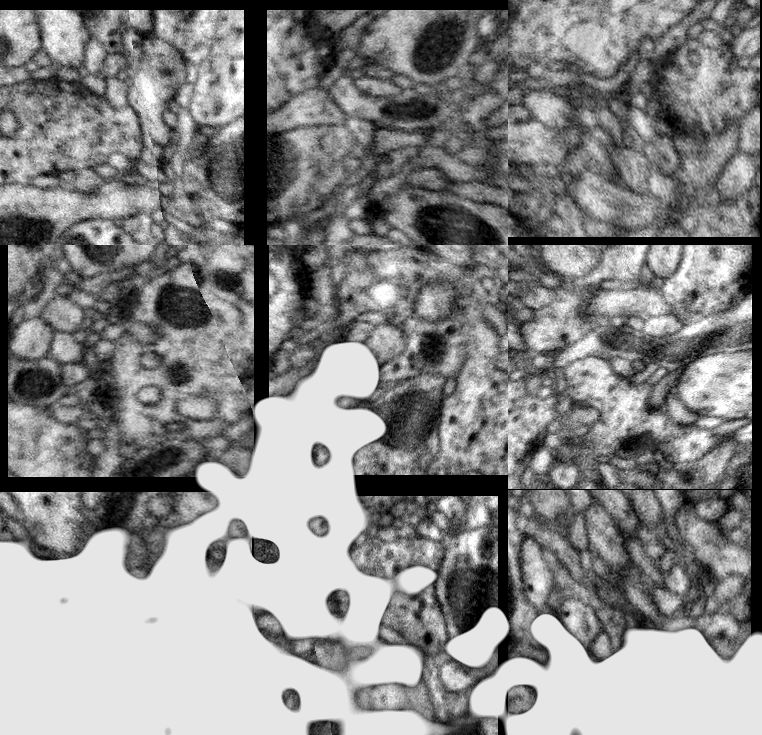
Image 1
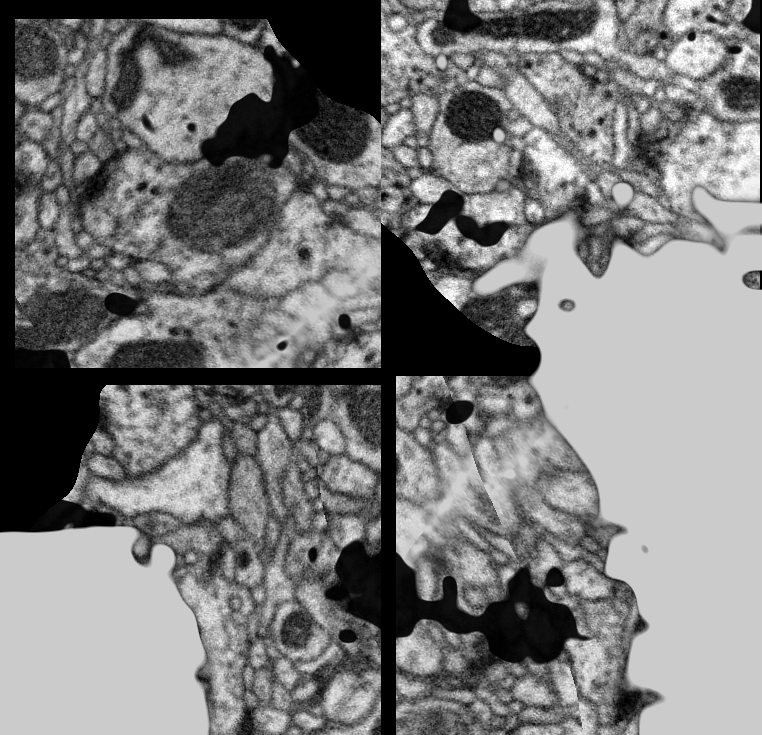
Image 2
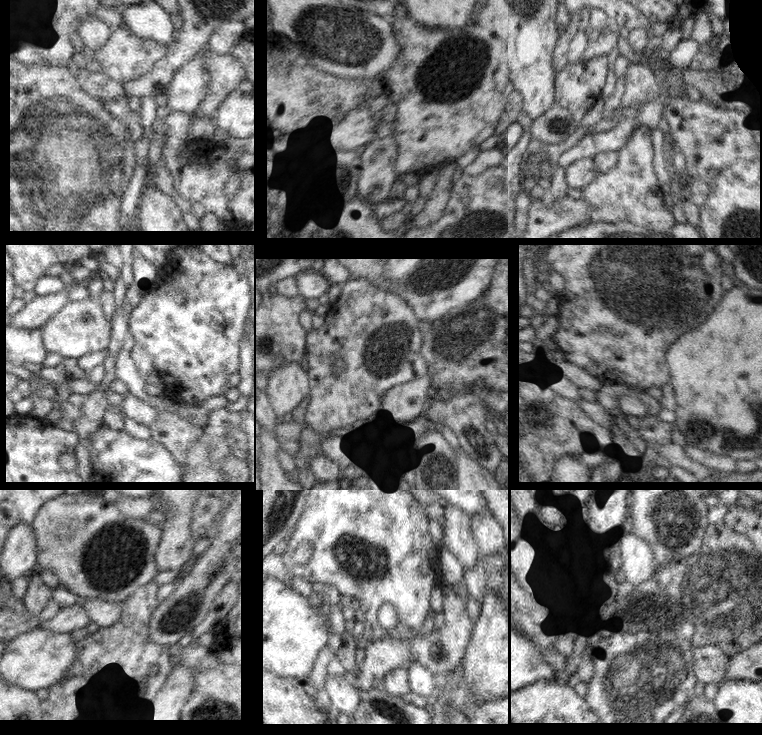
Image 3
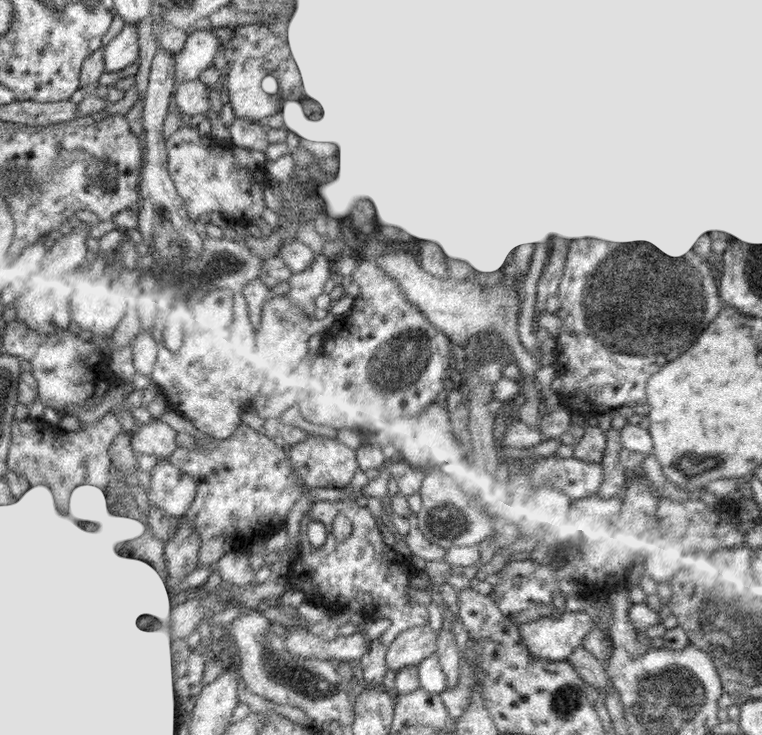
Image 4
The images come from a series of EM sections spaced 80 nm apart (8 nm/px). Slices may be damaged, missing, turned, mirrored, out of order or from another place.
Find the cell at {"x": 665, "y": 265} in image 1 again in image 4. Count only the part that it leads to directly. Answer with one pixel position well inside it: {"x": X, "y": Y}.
{"x": 193, "y": 98}

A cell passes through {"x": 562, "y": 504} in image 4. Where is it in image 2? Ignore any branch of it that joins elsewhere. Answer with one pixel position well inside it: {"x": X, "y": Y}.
{"x": 348, "y": 533}

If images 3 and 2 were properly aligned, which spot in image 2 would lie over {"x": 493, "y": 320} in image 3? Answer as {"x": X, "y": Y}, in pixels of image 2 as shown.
{"x": 98, "y": 296}

